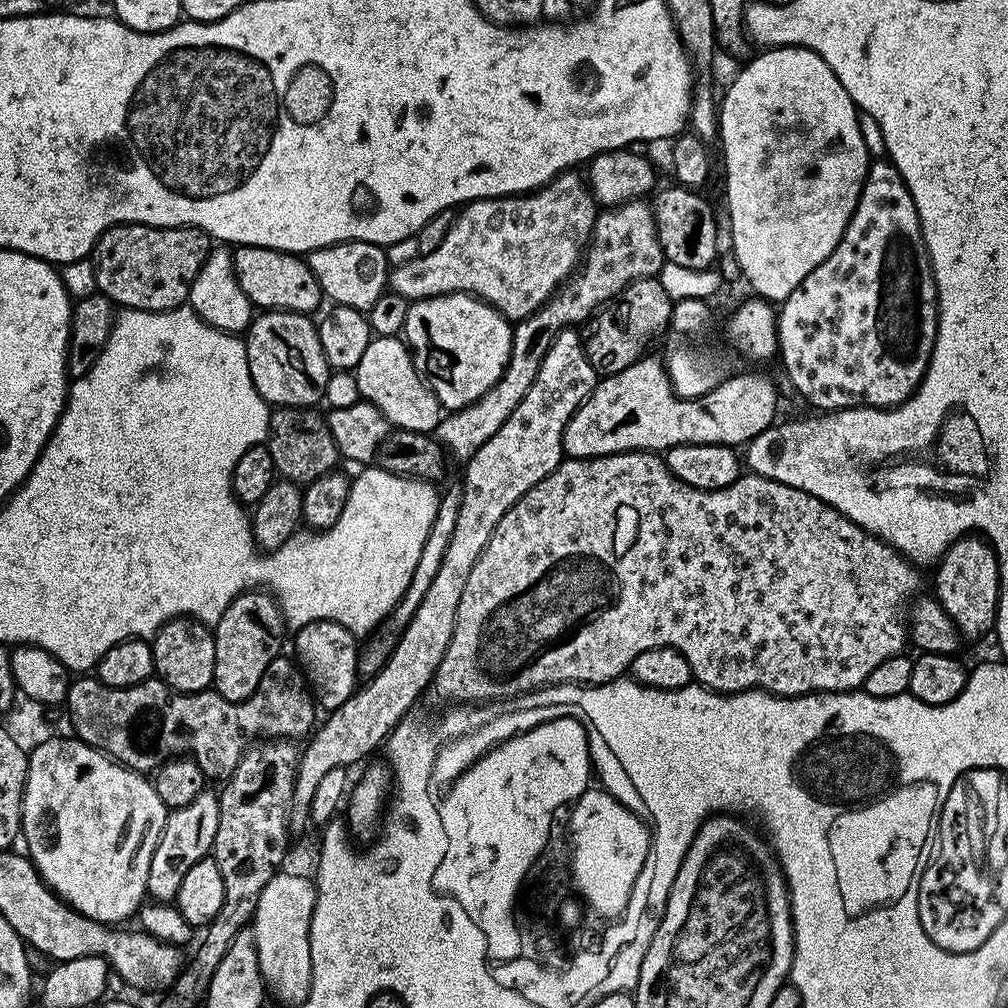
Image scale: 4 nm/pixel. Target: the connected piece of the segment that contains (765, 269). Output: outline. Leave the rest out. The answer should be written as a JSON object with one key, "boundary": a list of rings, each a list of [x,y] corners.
{"boundary":[[[781,46],[770,48],[759,53],[761,56],[753,55],[751,59],[743,65],[745,67],[732,80],[732,85],[724,92],[724,98],[718,104],[719,111],[719,139],[718,147],[724,151],[724,188],[728,200],[728,214],[730,216],[730,226],[732,228],[732,248],[736,251],[736,264],[744,271],[744,276],[748,279],[748,284],[753,288],[757,297],[769,302],[782,302],[788,295],[797,288],[838,246],[846,226],[856,209],[856,203],[860,200],[860,192],[864,188],[864,181],[868,179],[868,165],[870,157],[866,150],[866,142],[862,142],[862,130],[860,126],[859,109],[846,94],[846,86],[838,82],[834,70],[820,55],[808,48],[799,46]]]}

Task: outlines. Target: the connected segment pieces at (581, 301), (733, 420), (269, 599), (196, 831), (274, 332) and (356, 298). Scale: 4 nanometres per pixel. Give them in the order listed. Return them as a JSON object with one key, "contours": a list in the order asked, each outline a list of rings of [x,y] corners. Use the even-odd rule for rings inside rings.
{"contours":[[[[647,199],[632,200],[628,204],[601,211],[592,228],[592,238],[582,257],[582,266],[577,267],[538,311],[525,320],[515,321],[509,362],[494,386],[473,404],[441,415],[434,439],[444,452],[451,459],[453,456],[460,462],[466,462],[491,436],[498,434],[498,430],[502,430],[502,422],[514,414],[514,406],[522,402],[526,390],[530,390],[534,378],[538,378],[538,370],[557,334],[563,328],[583,325],[602,306],[615,301],[630,282],[647,276],[659,277],[665,263]]],[[[643,356],[634,366],[627,367],[626,370],[622,370],[616,375],[605,377],[597,383],[596,389],[587,397],[584,403],[577,408],[564,431],[563,446],[565,453],[567,453],[569,457],[578,460],[589,460],[591,456],[609,456],[615,452],[654,452],[660,454],[679,444],[727,444],[729,446],[737,444],[744,446],[758,434],[762,434],[765,430],[771,428],[774,421],[777,419],[776,388],[760,372],[740,372],[737,376],[732,376],[730,378],[728,376],[722,379],[720,384],[717,385],[712,392],[706,393],[705,396],[696,399],[680,399],[672,390],[667,365],[663,363],[661,359],[659,361],[656,358],[650,357],[651,356]]],[[[249,590],[234,598],[214,625],[214,691],[235,704],[249,700],[258,690],[258,682],[262,682],[270,662],[281,655],[280,639],[284,632],[284,616],[275,596],[264,590]]],[[[211,790],[200,792],[194,802],[169,811],[168,821],[164,823],[158,838],[158,846],[150,858],[150,874],[146,878],[146,892],[153,901],[175,901],[182,878],[186,878],[194,862],[205,859],[211,853],[218,822],[219,799],[217,793]]],[[[261,311],[259,314],[253,315],[251,324],[248,326],[246,335],[243,337],[246,346],[246,362],[250,362],[250,378],[254,382],[254,390],[258,390],[258,394],[266,401],[269,406],[276,408],[312,408],[319,405],[324,400],[324,391],[327,388],[327,380],[330,375],[328,367],[328,359],[322,350],[322,338],[320,337],[320,329],[317,321],[311,315],[302,312],[269,312]]],[[[347,240],[341,244],[331,244],[325,248],[315,248],[307,253],[308,271],[318,278],[318,286],[325,297],[332,299],[333,305],[350,306],[354,310],[367,313],[374,302],[388,288],[390,263],[383,247],[379,244]]]]}

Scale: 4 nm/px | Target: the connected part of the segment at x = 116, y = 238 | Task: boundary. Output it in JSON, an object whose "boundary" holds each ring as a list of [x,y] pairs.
{"boundary":[[[116,224],[107,228],[96,239],[90,263],[92,276],[96,279],[99,295],[108,297],[113,305],[124,310],[138,312],[166,312],[169,308],[181,307],[188,299],[188,291],[194,282],[210,248],[204,245],[205,233],[199,228],[152,228],[148,224]]]}

